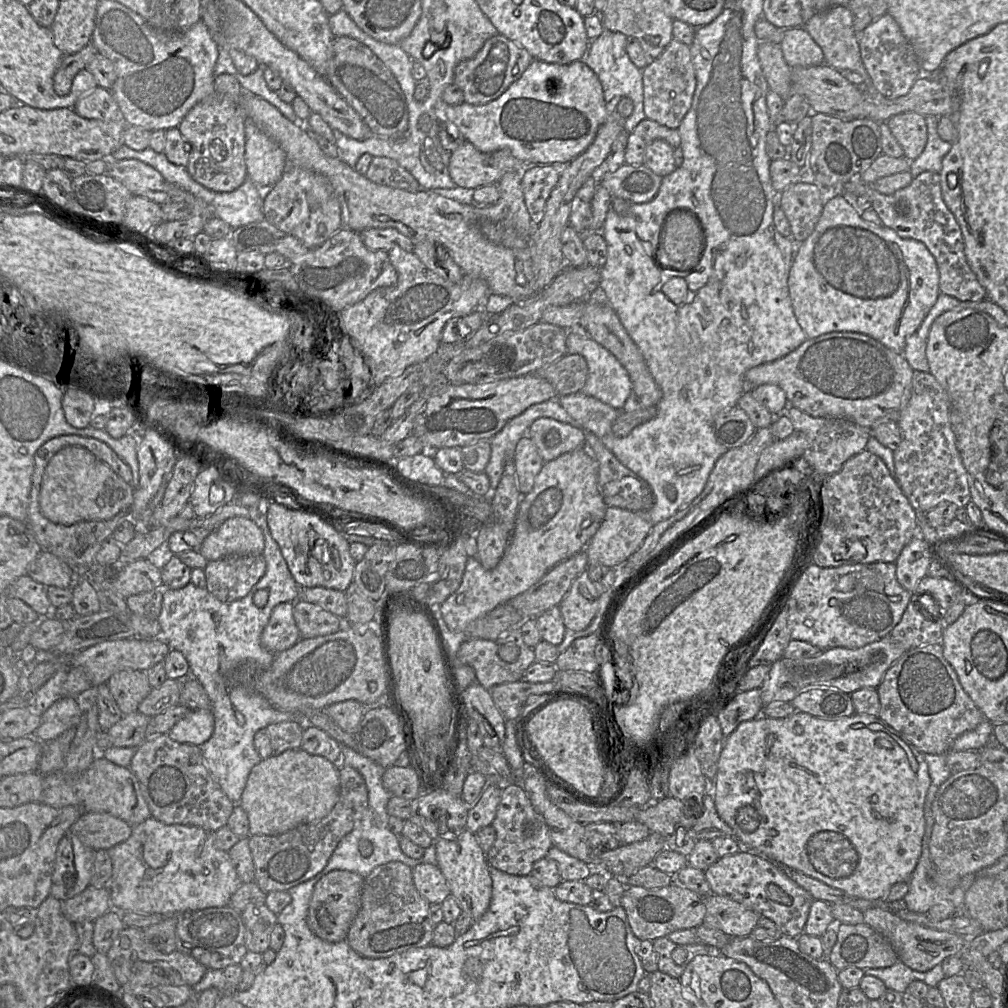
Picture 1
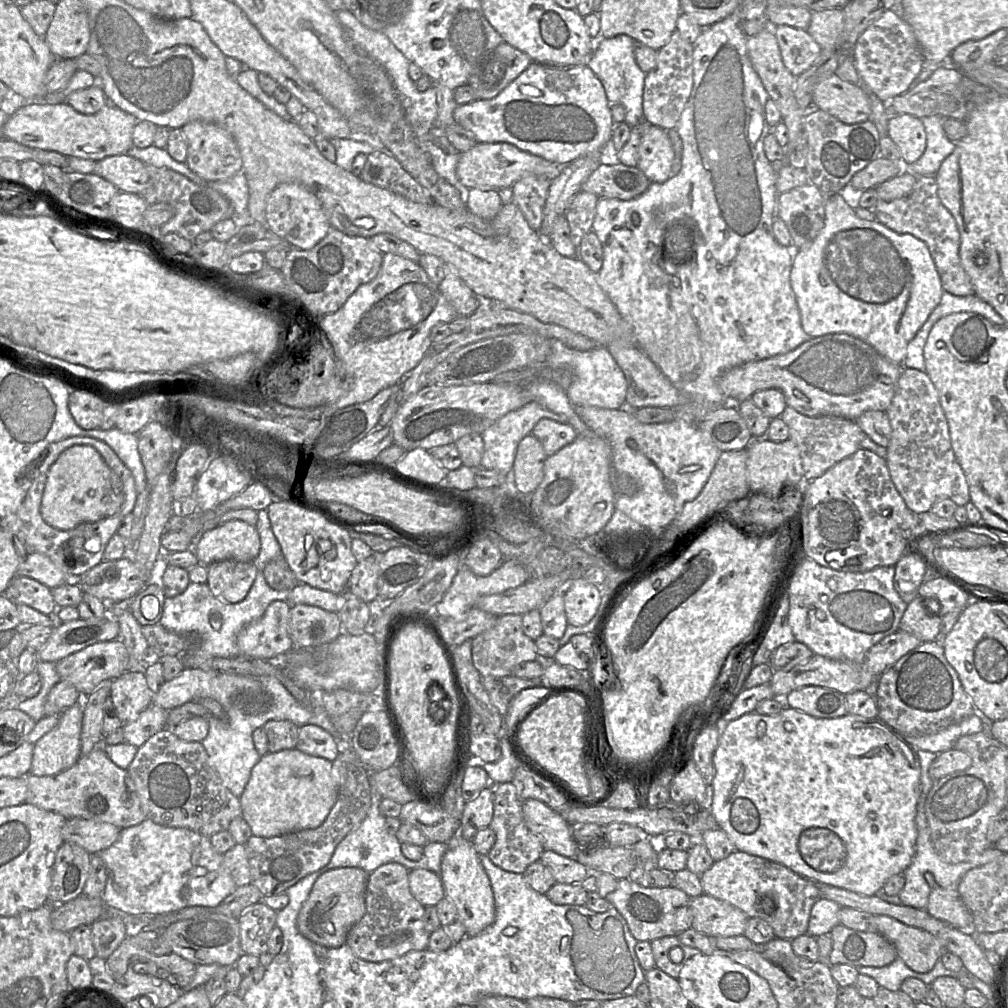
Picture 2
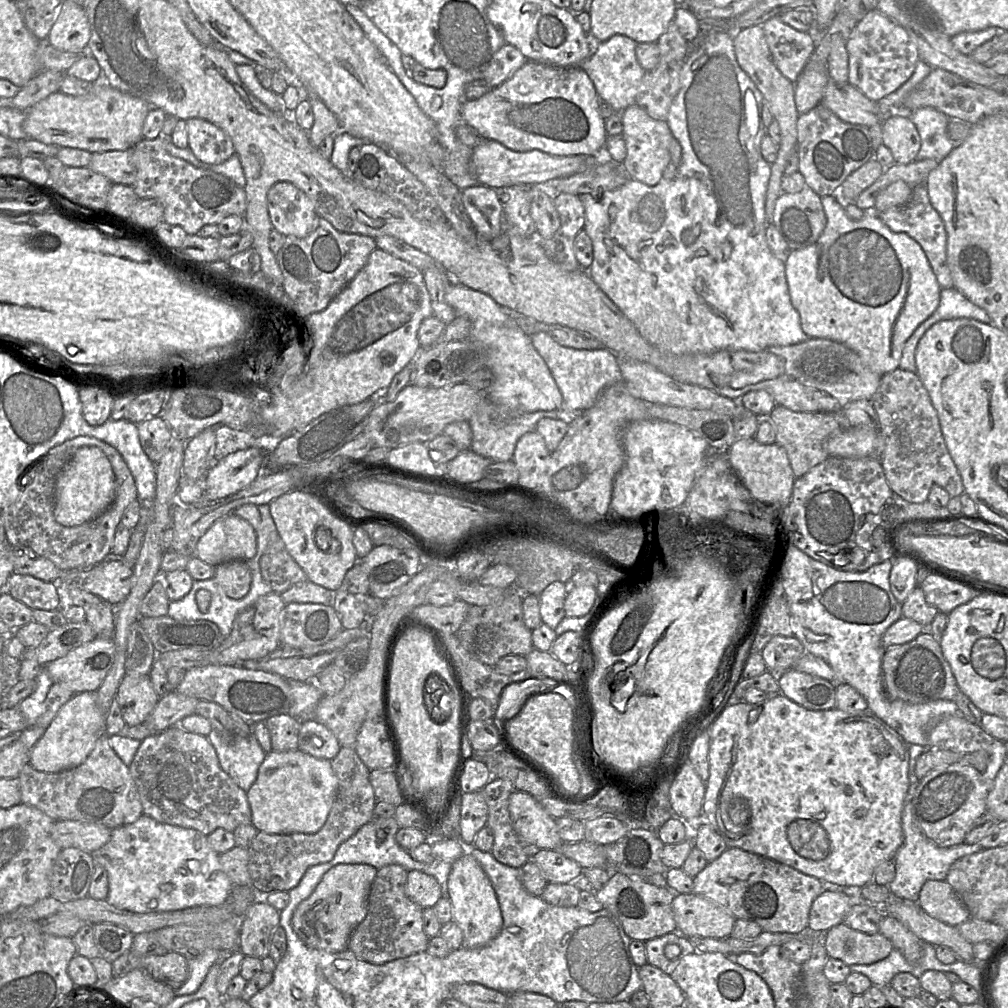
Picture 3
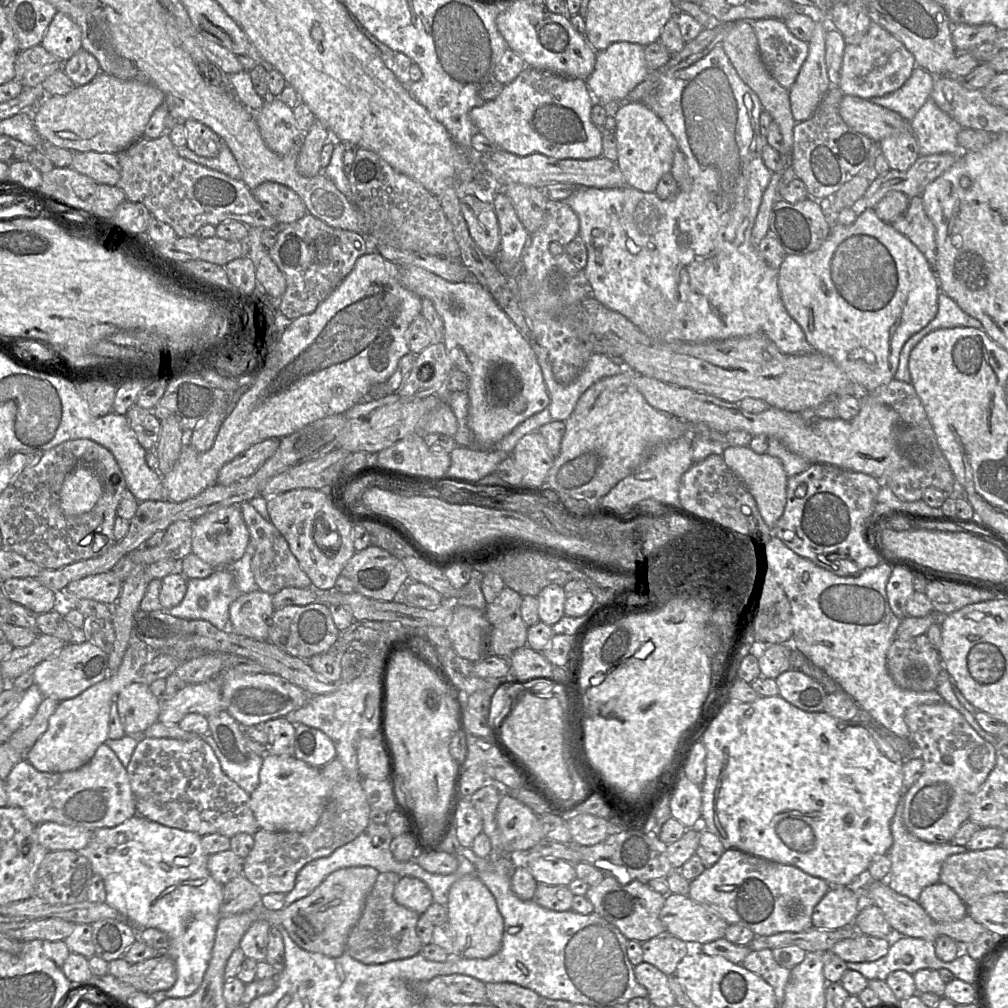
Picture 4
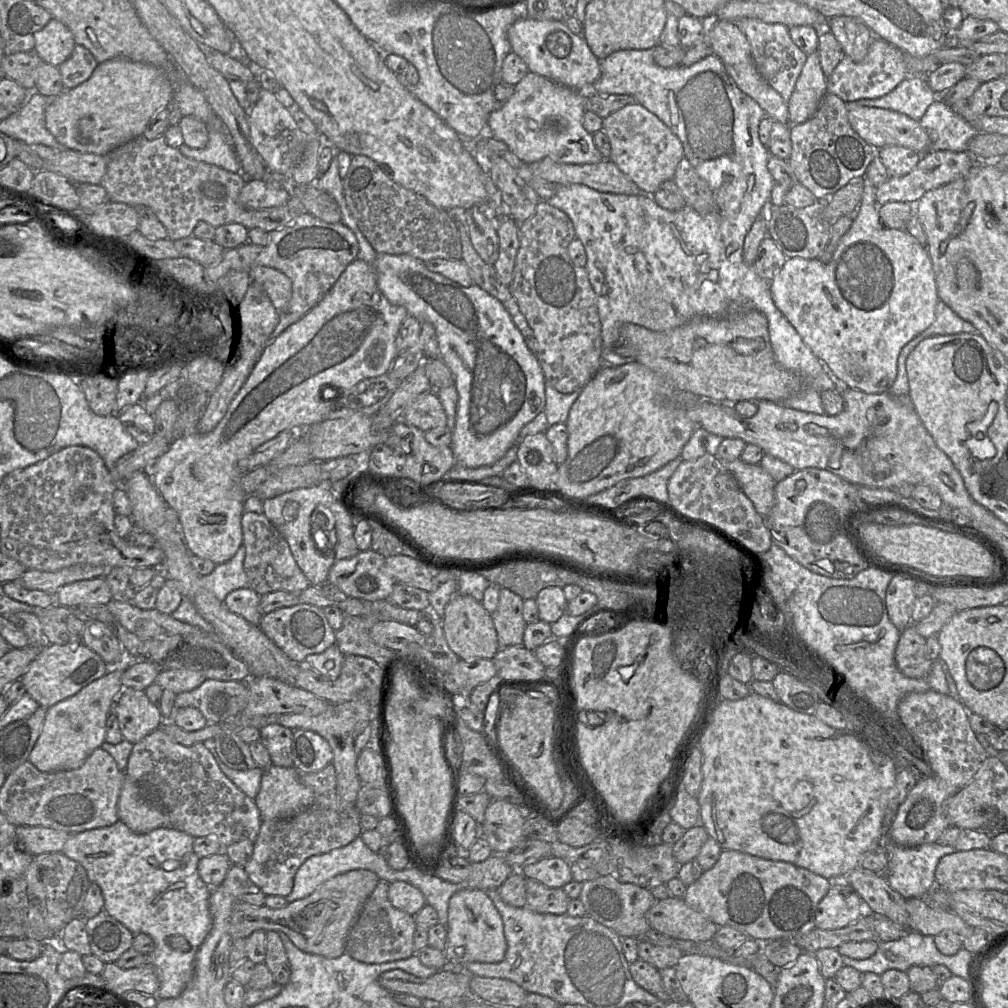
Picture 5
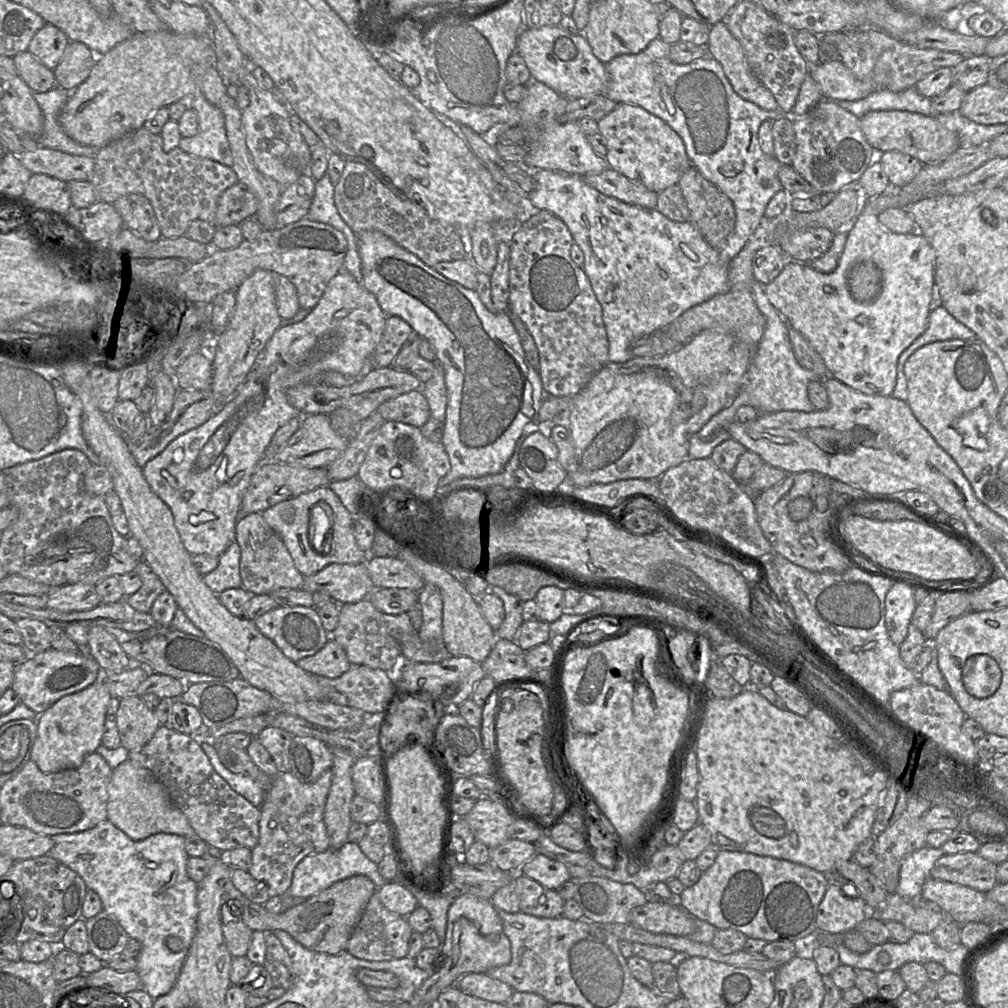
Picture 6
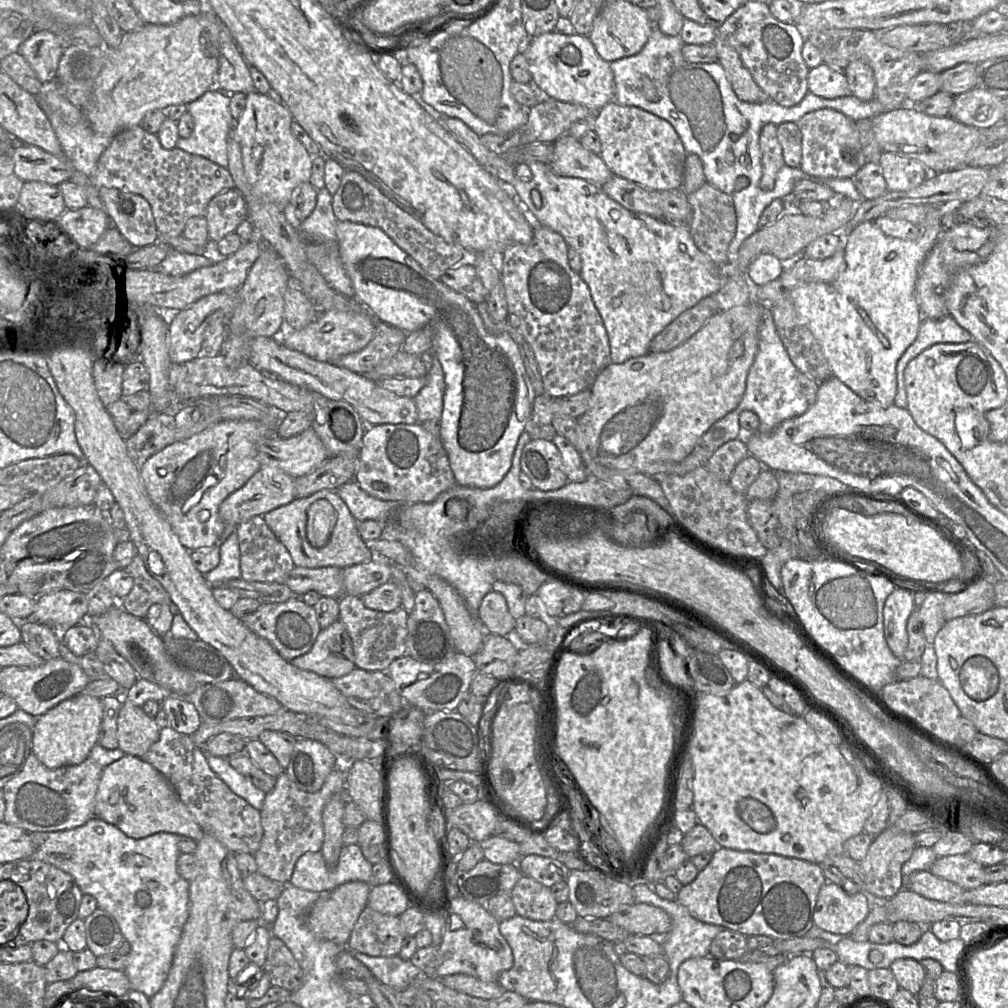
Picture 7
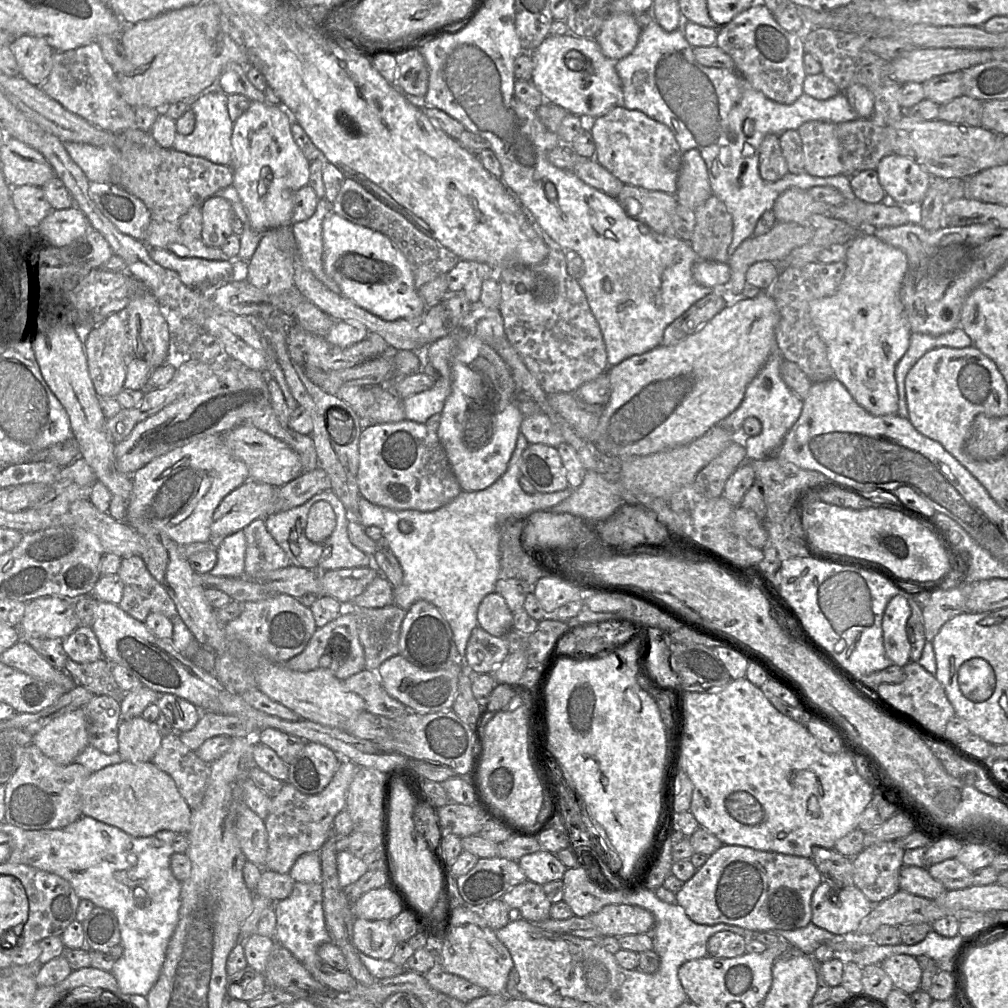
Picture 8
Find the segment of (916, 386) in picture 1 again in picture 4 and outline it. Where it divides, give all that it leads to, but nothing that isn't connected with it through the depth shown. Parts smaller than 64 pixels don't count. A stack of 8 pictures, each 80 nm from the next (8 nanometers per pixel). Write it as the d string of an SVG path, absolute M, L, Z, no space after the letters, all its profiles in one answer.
M893 378L866 393L870 393L871 397L898 413L897 442L902 455L908 459L907 466L893 472L881 483L887 485L896 496L909 502L922 500L923 493L928 487L936 487L953 499L966 498L963 487L956 481L938 445L932 425L912 383Z

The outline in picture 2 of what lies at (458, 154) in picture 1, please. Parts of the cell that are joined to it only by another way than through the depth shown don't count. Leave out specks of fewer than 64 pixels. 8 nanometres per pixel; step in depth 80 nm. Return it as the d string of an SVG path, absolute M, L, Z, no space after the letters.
M477 143L460 154L456 175L468 189L509 190L518 180L528 176L540 176L550 181L561 173L565 165L545 160L539 156L520 151L508 143Z

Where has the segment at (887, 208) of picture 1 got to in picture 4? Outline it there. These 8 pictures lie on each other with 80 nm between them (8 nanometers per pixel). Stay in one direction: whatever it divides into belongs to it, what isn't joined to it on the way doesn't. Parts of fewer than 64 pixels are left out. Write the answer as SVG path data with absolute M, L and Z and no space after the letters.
M921 196L911 198L905 213L891 225L917 246L935 271L937 250L935 227L924 210Z

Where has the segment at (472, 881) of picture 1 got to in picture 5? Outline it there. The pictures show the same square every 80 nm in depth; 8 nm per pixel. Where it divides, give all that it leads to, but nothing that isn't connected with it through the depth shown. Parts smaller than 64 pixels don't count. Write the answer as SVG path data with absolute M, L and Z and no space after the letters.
M465 888L453 894L448 905L447 942L444 949L448 968L463 969L470 962L500 962L505 957L506 949L503 921L488 892L481 889Z

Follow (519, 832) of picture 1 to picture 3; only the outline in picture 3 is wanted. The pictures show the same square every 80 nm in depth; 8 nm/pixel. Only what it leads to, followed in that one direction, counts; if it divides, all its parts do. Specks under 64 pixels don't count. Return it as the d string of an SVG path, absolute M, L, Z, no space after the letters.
M492 777L481 792L488 807L486 826L494 835L491 853L498 862L519 869L539 849L522 842L514 831L509 813L509 798L515 790L509 780Z

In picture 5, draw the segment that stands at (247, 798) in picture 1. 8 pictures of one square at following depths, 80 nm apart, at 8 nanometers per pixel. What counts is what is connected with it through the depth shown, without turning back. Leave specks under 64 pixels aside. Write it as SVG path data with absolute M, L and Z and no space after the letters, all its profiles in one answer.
M271 765L264 770L261 786L254 799L263 820L289 818L309 807L314 801L314 791L300 779L300 773L292 767Z

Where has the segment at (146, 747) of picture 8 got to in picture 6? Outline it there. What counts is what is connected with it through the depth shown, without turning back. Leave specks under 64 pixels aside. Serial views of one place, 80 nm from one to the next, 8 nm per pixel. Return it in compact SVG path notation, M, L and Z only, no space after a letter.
M135 693L121 698L116 717L120 745L129 751L137 750L147 744L161 725L155 711L150 710L142 697Z

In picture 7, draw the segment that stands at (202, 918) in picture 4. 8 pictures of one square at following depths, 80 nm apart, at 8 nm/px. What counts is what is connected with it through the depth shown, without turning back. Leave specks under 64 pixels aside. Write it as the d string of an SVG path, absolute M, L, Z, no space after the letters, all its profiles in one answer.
M93 817L84 825L61 831L30 832L34 852L30 858L44 861L70 874L83 894L95 897L99 909L107 911L116 920L121 933L130 944L124 969L131 990L154 996L163 986L183 927L189 916L189 886L177 871L178 835L159 832L142 839L133 839L116 826Z

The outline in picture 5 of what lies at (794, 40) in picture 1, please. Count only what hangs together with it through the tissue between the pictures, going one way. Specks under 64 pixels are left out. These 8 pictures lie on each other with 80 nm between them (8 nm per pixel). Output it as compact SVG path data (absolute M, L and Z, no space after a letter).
M742 18L735 23L750 43L752 58L758 72L788 103L807 55L792 41L788 27L783 24L767 23L754 18Z

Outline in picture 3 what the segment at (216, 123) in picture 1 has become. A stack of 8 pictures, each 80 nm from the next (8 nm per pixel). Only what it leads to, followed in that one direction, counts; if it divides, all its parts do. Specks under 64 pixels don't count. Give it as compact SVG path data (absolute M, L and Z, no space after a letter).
M198 118L185 123L188 148L203 164L220 164L235 153L229 136L217 126Z

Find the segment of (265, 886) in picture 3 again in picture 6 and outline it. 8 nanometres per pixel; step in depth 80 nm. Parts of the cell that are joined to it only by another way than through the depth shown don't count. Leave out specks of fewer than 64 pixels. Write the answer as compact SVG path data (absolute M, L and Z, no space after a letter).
M325 770L314 783L303 783L290 772L278 773L260 806L259 840L252 849L250 875L282 896L288 891L297 864L306 856L329 849L324 809L332 784L332 770Z

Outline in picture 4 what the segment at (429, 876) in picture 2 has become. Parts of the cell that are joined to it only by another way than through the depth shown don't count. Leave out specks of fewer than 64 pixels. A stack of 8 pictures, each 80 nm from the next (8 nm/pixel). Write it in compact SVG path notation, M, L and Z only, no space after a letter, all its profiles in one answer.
M405 876L400 878L393 892L394 900L419 915L433 903L432 892L421 880Z

